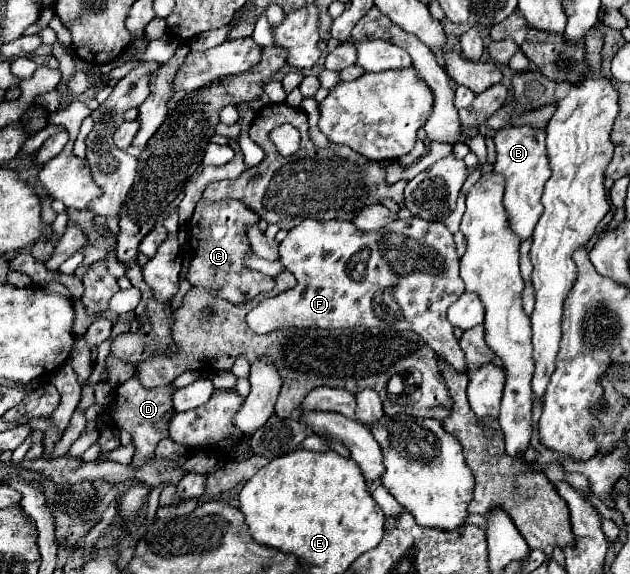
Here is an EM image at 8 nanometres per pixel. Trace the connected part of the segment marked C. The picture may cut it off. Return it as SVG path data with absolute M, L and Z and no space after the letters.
M224 199L224 201L198 201L194 215L190 219L190 251L192 251L192 265L188 269L188 281L192 285L202 285L216 289L218 295L230 303L242 303L258 293L272 291L274 279L262 273L256 273L244 267L244 257L250 253L250 245L246 239L246 227L256 225L260 217L250 211L242 201Z

